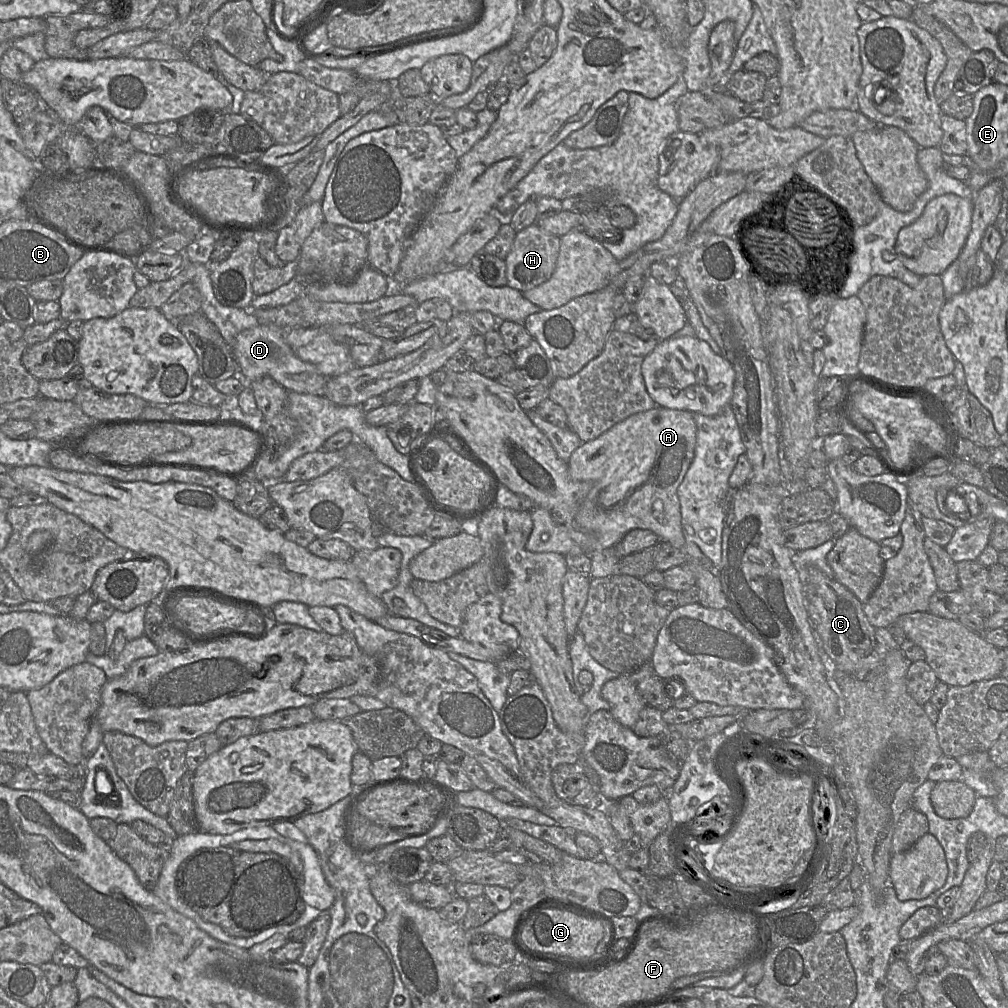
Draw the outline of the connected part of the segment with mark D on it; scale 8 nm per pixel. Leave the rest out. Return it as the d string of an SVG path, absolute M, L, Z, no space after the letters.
M258 325L239 333L231 345L238 374L246 381L269 376L289 391L323 396L327 378L314 365L301 360L286 343L284 331L267 325Z

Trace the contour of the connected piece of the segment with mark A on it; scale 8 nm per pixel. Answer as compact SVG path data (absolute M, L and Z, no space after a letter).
M656 406L618 422L596 439L583 442L572 453L568 462L570 477L575 481L590 481L593 484L575 515L574 523L578 529L591 534L600 549L615 548L633 529L647 529L653 531L660 541L683 550L686 540L682 531L677 489L695 454L697 426L692 413Z

